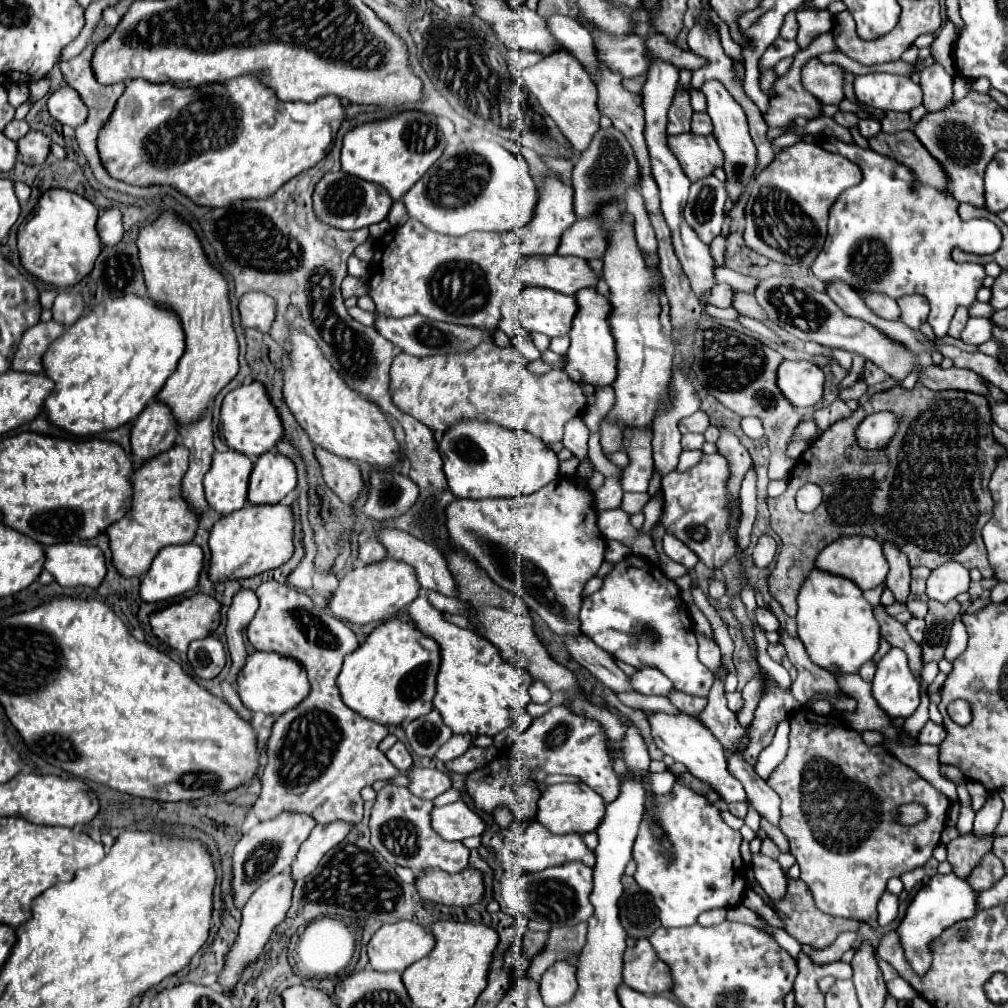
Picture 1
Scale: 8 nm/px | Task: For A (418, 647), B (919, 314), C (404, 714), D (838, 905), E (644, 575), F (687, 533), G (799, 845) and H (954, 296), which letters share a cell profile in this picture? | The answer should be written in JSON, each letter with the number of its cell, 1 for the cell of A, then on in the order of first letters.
{"A":1,"B":2,"C":1,"D":3,"E":4,"F":5,"G":3,"H":6}

